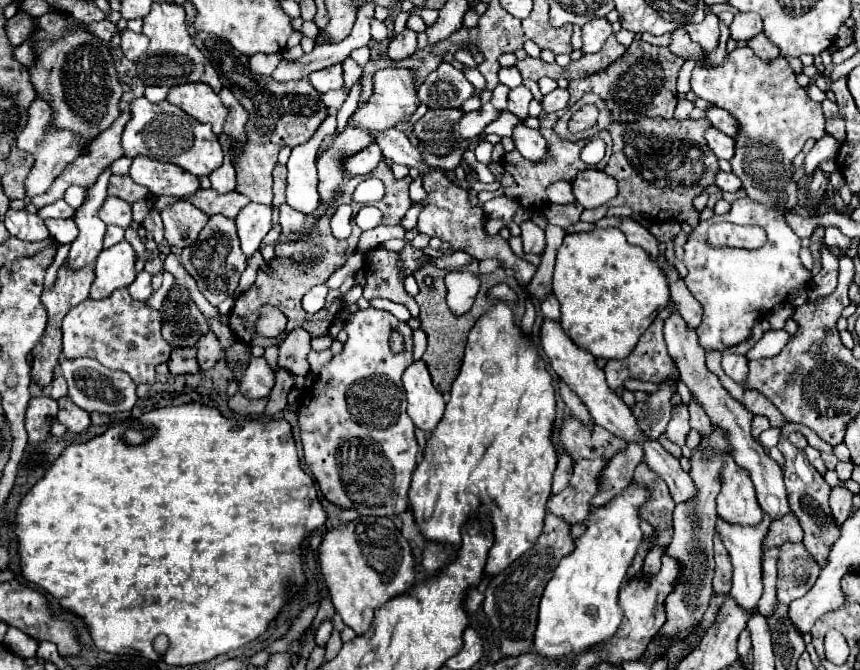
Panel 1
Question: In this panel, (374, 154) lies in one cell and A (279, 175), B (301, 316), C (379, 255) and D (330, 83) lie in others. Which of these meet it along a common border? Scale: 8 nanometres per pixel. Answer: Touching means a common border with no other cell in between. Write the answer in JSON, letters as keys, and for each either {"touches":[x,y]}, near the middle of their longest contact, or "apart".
{"A":"apart","B":{"touches":[355,177]},"C":"apart","D":"apart"}

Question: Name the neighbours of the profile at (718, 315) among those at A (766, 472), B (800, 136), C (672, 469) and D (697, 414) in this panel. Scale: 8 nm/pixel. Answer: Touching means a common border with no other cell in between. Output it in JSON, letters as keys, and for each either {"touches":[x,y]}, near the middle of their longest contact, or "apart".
{"A":{"touches":[698,340]},"B":{"touches":[762,203]},"C":"apart","D":"apart"}

